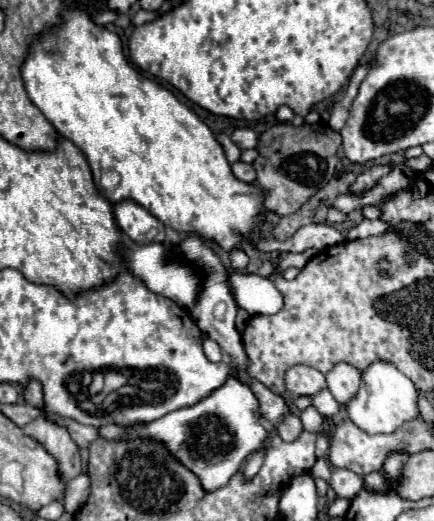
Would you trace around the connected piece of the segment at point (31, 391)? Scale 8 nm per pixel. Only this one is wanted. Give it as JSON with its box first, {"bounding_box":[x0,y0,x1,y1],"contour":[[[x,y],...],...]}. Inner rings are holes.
{"bounding_box":[24,380,44,408],"contour":[[[32,380],[28,386],[24,386],[24,398],[36,408],[44,408],[42,406],[42,386],[36,380]]]}

